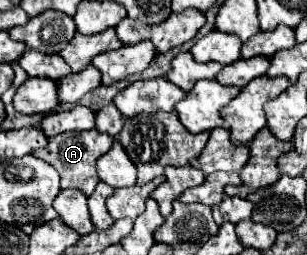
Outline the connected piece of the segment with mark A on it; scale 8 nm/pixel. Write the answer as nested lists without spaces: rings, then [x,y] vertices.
[[[89,129],[89,131],[81,131],[81,133],[61,133],[57,137],[53,137],[47,147],[35,149],[31,155],[47,161],[49,165],[53,165],[57,169],[63,189],[75,187],[75,189],[81,189],[89,197],[99,183],[99,177],[95,171],[95,161],[103,153],[107,153],[111,145],[113,145],[113,137],[109,137],[107,133],[99,133],[97,129]]]

